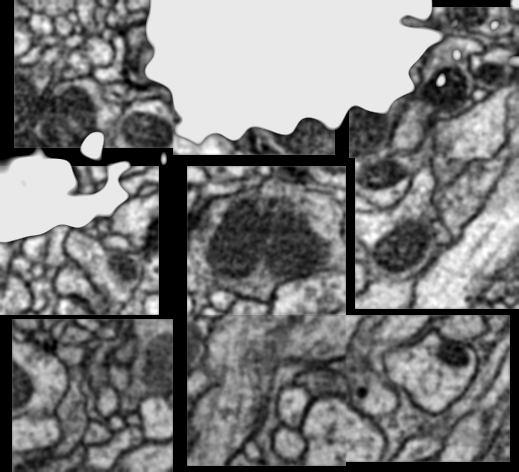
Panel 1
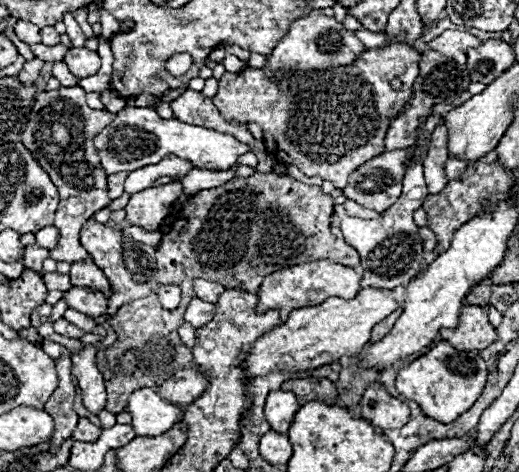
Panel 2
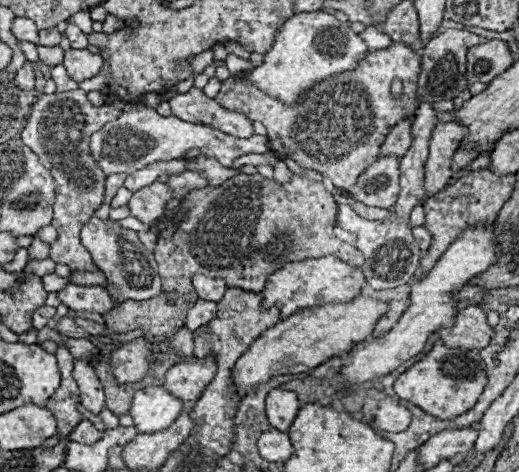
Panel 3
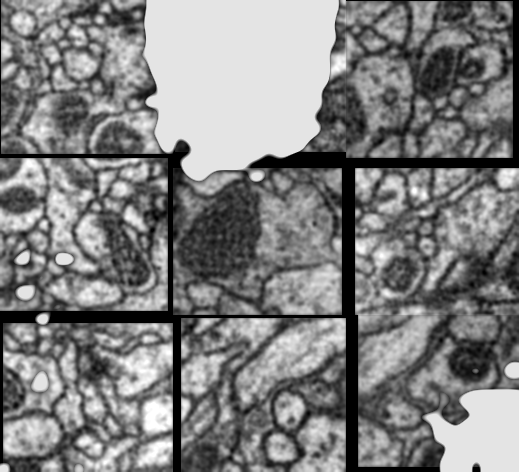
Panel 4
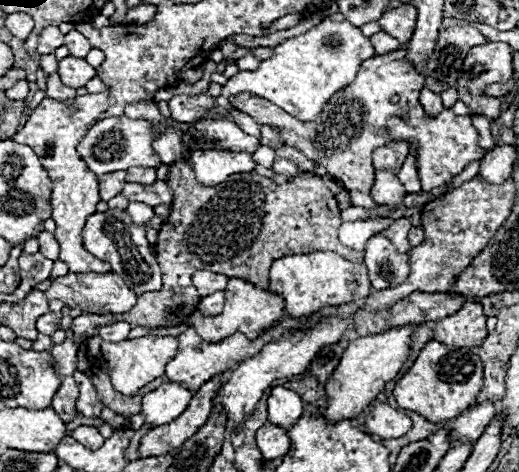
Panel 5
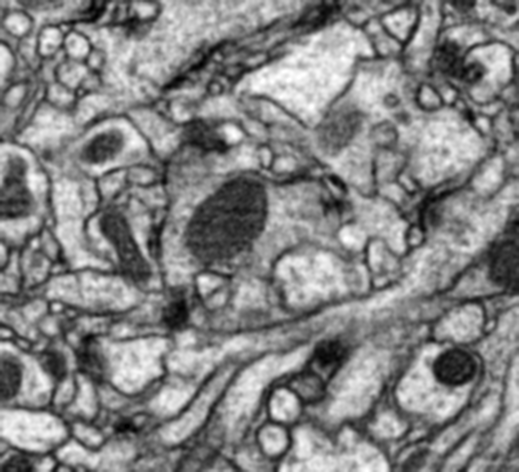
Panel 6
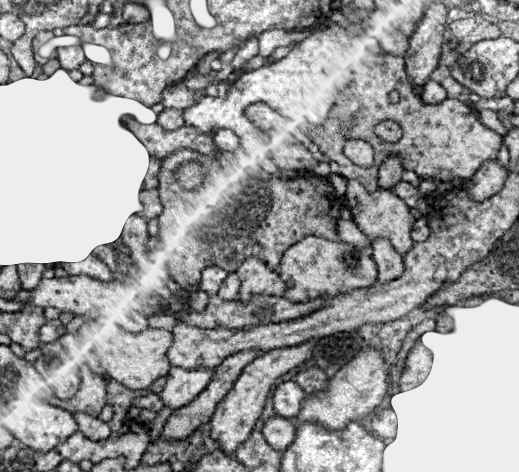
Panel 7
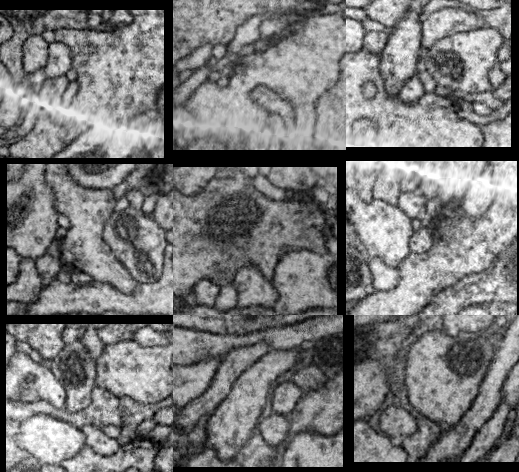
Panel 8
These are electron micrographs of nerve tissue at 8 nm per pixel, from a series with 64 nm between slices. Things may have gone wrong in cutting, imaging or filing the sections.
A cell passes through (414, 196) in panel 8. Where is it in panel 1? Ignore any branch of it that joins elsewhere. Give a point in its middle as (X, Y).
(383, 180)

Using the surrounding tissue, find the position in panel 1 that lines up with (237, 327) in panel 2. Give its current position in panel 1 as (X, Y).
(251, 320)

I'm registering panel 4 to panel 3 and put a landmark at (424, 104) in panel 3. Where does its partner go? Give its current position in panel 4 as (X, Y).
(417, 105)

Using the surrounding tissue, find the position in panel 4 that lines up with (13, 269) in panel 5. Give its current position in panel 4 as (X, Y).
(7, 265)

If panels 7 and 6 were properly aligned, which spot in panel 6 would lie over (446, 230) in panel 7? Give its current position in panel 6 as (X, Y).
(440, 235)

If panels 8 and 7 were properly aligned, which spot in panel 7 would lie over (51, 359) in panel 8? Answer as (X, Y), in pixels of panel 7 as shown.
(33, 355)

